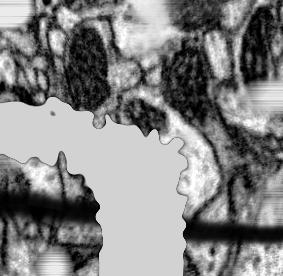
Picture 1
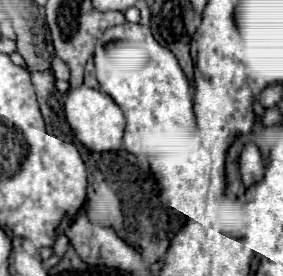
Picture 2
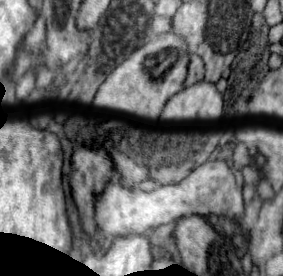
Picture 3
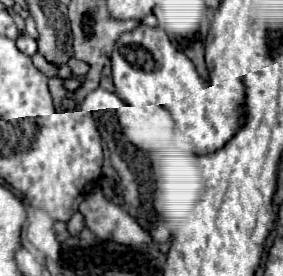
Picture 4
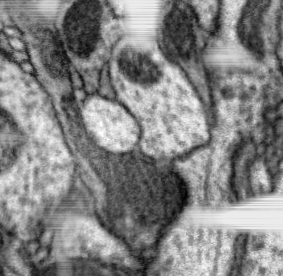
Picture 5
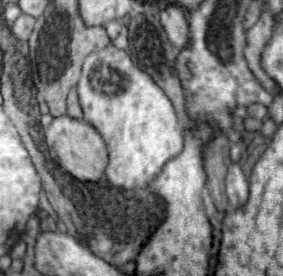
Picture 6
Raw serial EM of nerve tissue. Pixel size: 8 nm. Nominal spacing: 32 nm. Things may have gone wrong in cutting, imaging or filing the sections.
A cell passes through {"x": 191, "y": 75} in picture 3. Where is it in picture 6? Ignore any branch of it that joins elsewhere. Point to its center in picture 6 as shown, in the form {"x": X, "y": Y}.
{"x": 73, "y": 102}

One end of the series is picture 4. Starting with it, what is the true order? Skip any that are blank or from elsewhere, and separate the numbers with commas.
4, 2, 5, 6, 1, 3

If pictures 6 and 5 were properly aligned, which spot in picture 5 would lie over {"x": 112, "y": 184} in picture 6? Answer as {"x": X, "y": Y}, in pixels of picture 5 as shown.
{"x": 144, "y": 155}

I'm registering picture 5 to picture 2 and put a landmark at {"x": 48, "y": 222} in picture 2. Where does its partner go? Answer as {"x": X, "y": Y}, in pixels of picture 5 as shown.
{"x": 35, "y": 216}

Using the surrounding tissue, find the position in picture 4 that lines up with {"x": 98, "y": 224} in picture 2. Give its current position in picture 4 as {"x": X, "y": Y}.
{"x": 113, "y": 201}

